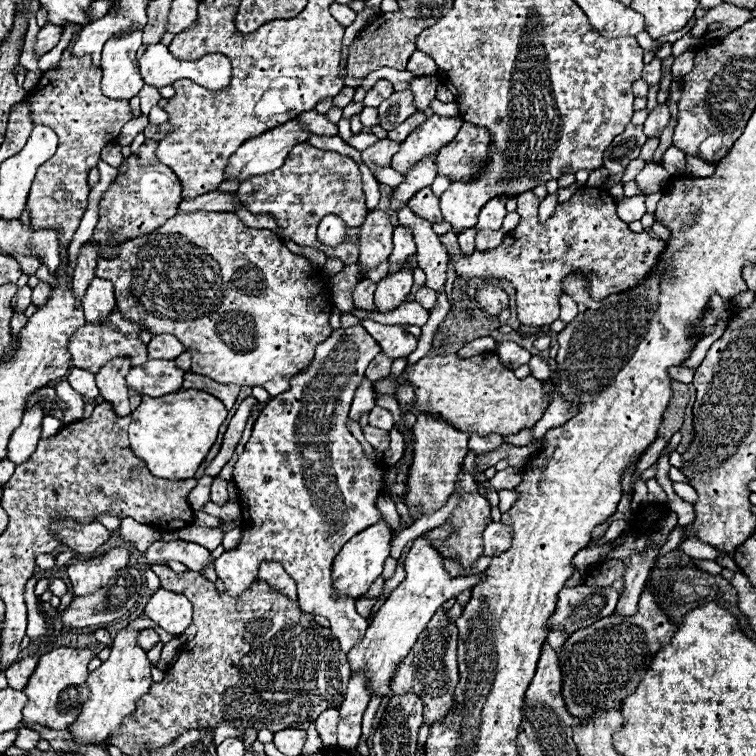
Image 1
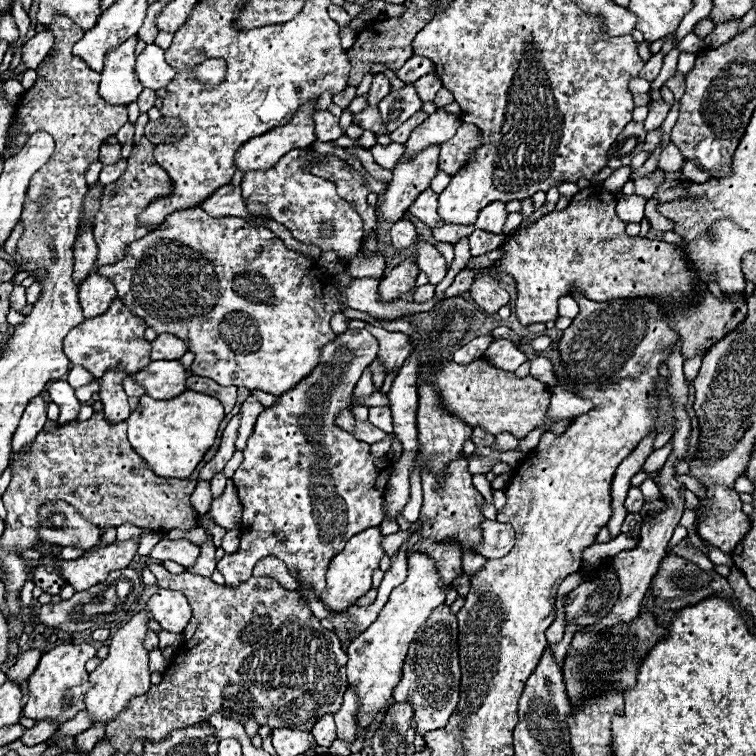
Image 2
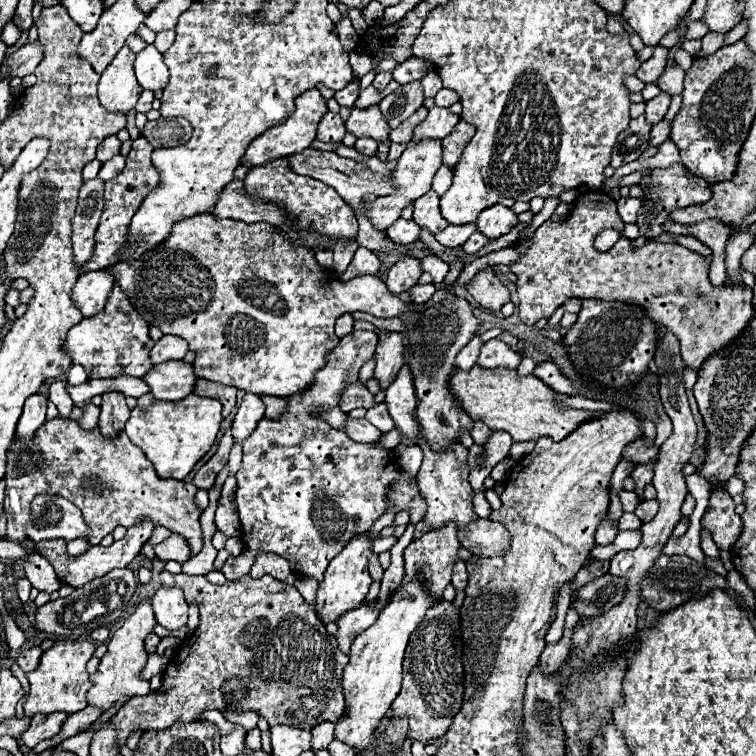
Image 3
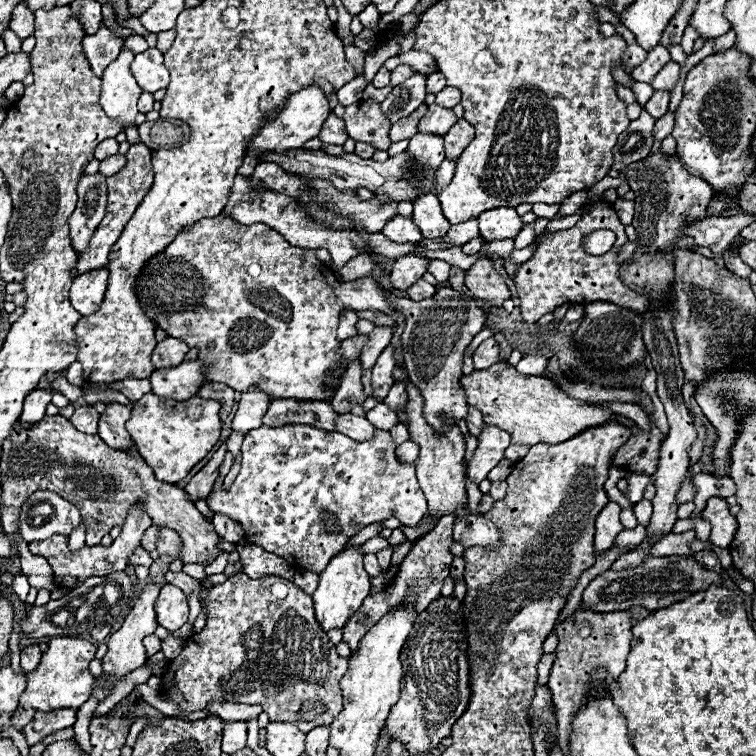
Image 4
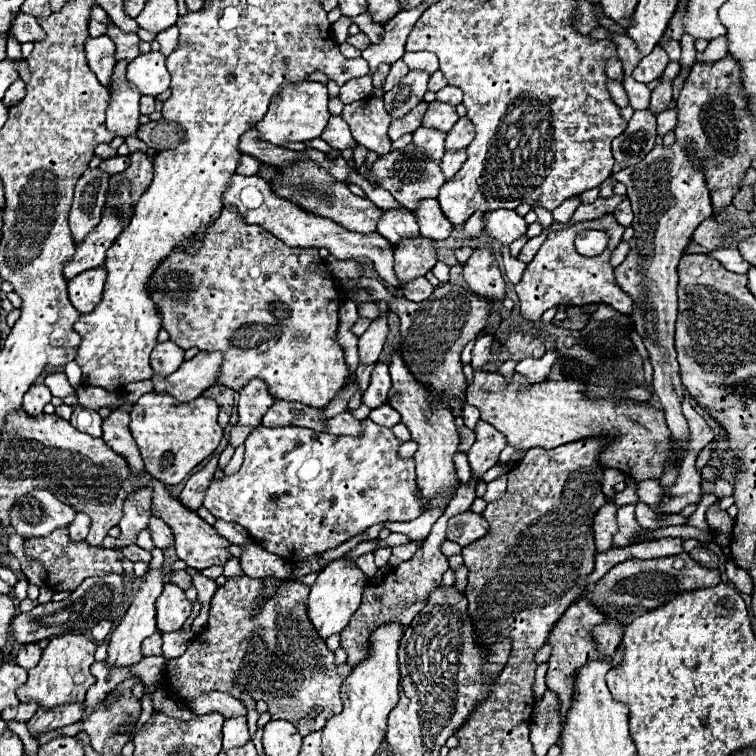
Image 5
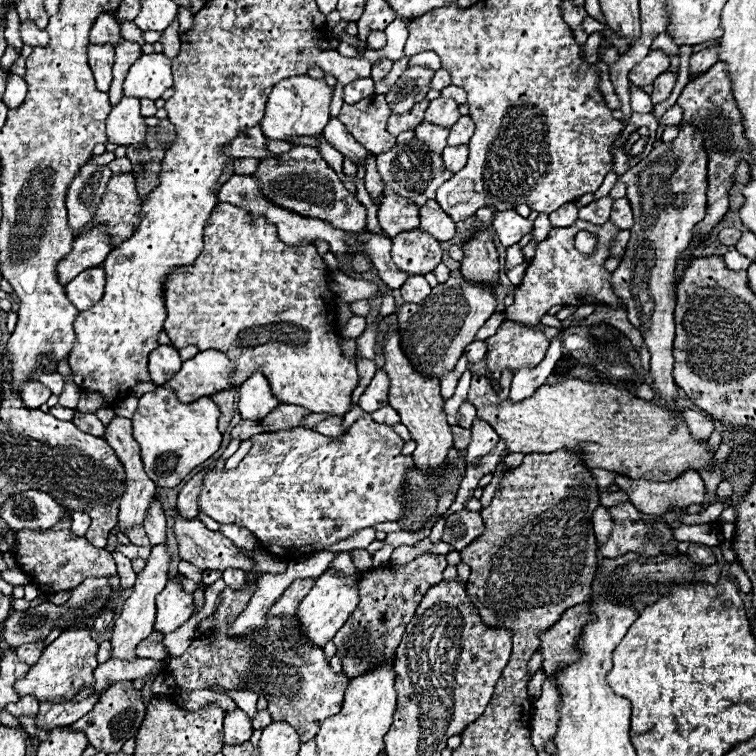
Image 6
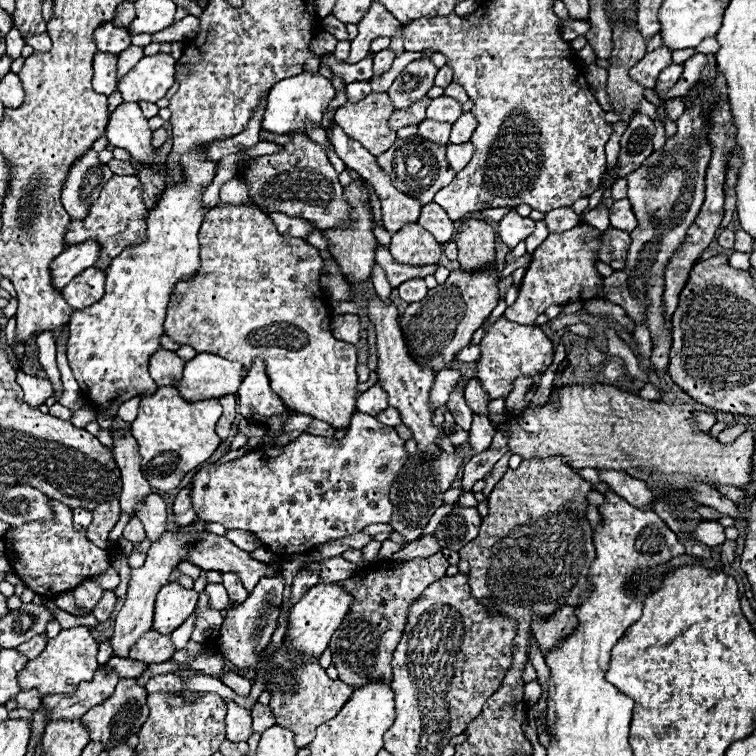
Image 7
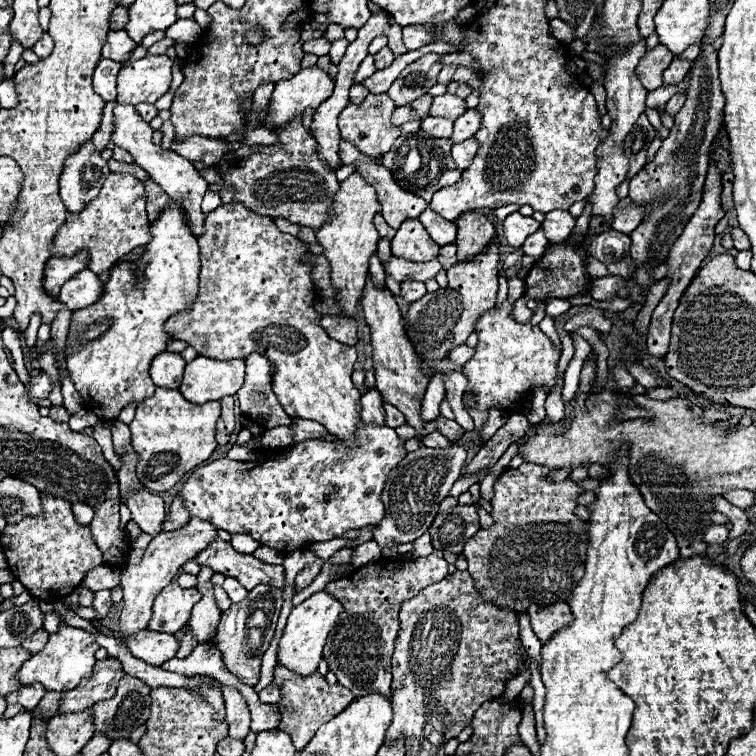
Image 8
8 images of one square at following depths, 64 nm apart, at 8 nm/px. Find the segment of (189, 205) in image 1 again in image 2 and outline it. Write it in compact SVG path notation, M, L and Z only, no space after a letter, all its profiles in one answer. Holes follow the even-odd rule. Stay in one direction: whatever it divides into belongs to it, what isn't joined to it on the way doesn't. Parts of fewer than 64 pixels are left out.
M230 184L218 188L214 194L210 194L206 200L202 200L198 206L214 216L240 216L240 218L252 216L246 210L246 204L240 194L240 186L230 186Z

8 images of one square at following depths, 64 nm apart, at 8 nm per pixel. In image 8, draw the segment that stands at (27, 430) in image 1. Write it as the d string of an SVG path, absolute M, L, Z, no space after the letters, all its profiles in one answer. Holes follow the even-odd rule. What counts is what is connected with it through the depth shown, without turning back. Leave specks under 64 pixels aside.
M40 374L40 376L34 376L30 378L28 386L26 386L26 394L32 402L38 402L38 400L44 400L50 396L52 392L52 380L46 376L46 374Z

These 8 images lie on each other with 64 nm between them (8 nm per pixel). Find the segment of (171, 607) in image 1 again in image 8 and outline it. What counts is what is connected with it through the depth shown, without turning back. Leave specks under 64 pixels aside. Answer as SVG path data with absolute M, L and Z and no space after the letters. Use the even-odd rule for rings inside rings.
M176 582L168 584L154 600L154 614L148 624L150 630L176 634L190 618L192 606L200 600L196 588L180 588Z

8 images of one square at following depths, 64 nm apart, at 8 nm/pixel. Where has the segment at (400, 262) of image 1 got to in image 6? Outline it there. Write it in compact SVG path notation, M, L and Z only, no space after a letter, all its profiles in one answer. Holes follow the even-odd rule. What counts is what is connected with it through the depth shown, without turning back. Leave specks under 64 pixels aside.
M384 186L384 200L378 208L378 222L388 238L396 238L400 232L418 228L418 206L412 206L412 202L392 194L392 190Z

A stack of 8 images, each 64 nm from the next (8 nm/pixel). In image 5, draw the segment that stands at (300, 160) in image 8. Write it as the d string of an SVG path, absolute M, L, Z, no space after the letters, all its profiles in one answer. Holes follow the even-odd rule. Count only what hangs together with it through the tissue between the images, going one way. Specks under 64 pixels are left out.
M312 160L300 162L296 166L288 166L288 168L278 168L278 174L280 174L280 178L272 178L270 186L282 198L296 202L298 206L302 206L306 212L310 212L314 216L330 218L352 232L360 232L360 234L376 232L376 224L378 224L380 216L384 214L384 210L374 206L372 202L362 202L362 198L352 194L346 184L336 182L336 178L332 178L328 172L320 170Z

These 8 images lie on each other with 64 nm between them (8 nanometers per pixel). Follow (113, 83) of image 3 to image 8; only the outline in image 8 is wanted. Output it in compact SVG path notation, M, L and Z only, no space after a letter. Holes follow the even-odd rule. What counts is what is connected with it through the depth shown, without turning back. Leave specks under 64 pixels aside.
M116 104L116 108L114 108L114 134L112 134L114 138L112 138L112 142L116 146L128 150L132 154L134 162L138 166L142 166L150 174L150 178L154 178L164 188L164 192L168 196L180 198L180 202L184 202L184 210L188 210L188 216L192 218L192 232L196 236L200 236L202 234L202 226L204 226L204 214L200 210L200 202L202 202L202 196L204 196L204 192L208 188L208 182L202 176L198 176L198 172L196 172L196 168L192 166L190 160L178 156L172 150L162 150L160 146L154 146L152 144L152 132L154 130L150 128L150 124L140 118L140 114L134 110L134 106L130 106L130 104Z

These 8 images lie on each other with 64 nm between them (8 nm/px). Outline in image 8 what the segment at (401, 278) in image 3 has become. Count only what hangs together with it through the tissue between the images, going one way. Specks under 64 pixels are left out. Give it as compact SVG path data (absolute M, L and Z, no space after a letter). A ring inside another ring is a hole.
M418 218L404 222L392 238L392 256L404 258L408 262L430 262L438 258L440 246L428 238L424 226L420 226Z

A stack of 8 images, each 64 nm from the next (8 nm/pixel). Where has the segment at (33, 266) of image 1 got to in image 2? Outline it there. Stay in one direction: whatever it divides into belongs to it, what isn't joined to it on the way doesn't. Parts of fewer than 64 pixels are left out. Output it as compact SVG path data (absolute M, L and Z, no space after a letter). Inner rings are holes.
M19 221L4 245L4 250L9 255L16 254L16 245L23 232L24 232L24 225L21 221Z

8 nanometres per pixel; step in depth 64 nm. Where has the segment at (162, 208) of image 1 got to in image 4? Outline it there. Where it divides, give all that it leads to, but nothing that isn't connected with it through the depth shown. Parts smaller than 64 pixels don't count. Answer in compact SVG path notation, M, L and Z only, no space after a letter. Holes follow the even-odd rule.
M132 144L128 154L126 154L126 166L110 176L106 180L108 184L108 206L106 206L106 216L102 218L100 226L96 228L94 236L92 236L92 242L90 242L90 248L78 256L78 264L76 264L76 270L72 270L76 276L84 274L84 272L92 272L96 268L106 268L108 266L108 254L112 250L112 246L118 242L124 226L128 224L128 220L132 218L136 206L142 202L142 198L148 194L148 190L152 188L154 184L154 170L152 170L152 164L150 164L150 148L146 144Z

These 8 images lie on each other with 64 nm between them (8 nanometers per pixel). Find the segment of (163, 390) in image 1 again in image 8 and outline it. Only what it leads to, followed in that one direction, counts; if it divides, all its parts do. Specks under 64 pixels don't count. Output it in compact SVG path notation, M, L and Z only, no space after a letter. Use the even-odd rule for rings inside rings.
M198 356L186 364L184 380L180 392L186 400L194 404L204 404L210 400L220 400L224 396L234 396L244 382L244 362L242 360L212 360Z

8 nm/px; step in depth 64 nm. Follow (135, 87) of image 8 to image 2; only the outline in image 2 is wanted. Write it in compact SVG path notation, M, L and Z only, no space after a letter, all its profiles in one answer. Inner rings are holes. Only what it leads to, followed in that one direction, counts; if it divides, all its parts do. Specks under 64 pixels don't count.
M148 44L144 52L138 54L136 72L140 82L152 90L166 88L176 76L176 70L166 62L164 50L156 44Z

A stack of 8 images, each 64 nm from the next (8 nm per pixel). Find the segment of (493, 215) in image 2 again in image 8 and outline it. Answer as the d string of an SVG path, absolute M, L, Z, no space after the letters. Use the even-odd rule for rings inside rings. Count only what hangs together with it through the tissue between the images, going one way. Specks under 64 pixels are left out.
M518 212L510 214L504 222L502 222L502 228L504 228L504 238L506 242L512 246L512 248L518 248L524 244L524 240L534 234L538 228L540 228L540 222L536 222L534 218L528 218L528 216L522 216Z

